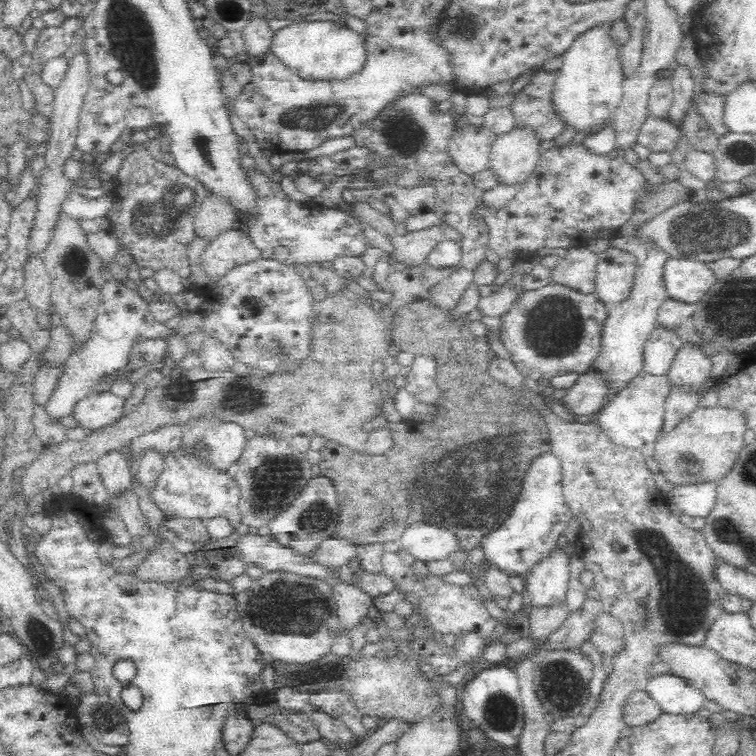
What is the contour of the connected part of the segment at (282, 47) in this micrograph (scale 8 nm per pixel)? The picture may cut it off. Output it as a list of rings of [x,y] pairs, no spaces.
[[[334,22],[293,23],[275,33],[271,52],[303,82],[337,82],[350,80],[362,72],[367,50],[363,40],[346,25]]]

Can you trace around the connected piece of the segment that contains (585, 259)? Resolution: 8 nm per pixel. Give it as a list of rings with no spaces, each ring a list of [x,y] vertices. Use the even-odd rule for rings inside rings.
[[[587,246],[568,249],[568,254],[548,270],[548,284],[589,295],[594,292],[596,257]]]

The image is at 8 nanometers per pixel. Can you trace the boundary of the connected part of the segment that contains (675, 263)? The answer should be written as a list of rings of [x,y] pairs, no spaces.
[[[672,258],[662,265],[661,279],[667,298],[684,304],[700,302],[716,282],[706,264]]]

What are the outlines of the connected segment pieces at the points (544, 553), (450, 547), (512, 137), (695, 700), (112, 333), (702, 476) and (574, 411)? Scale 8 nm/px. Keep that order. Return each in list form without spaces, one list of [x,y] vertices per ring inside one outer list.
[[[551,453],[538,456],[523,474],[516,502],[506,520],[480,540],[479,546],[490,567],[526,579],[540,562],[544,562],[556,548],[560,536],[573,517],[563,494],[562,470],[558,458]]]
[[[414,517],[413,523],[407,526],[397,542],[400,548],[422,562],[446,559],[458,550],[458,542],[452,533],[435,525],[417,522]]]
[[[512,129],[497,136],[489,154],[487,170],[501,186],[518,186],[528,182],[538,164],[539,145],[531,132]]]
[[[670,673],[649,677],[643,682],[643,690],[658,706],[662,713],[672,715],[689,715],[703,708],[707,699],[698,689],[692,688],[684,679],[672,676]]]
[[[114,278],[104,281],[99,297],[100,302],[92,338],[82,354],[78,354],[76,358],[70,356],[63,373],[61,373],[58,390],[54,392],[54,396],[45,406],[46,412],[52,418],[68,415],[74,404],[88,395],[88,389],[92,385],[98,384],[100,378],[124,367],[136,336],[140,336],[140,332],[152,332],[152,338],[160,338],[169,332],[163,323],[153,317],[150,312],[150,302],[122,281]]]
[[[702,407],[696,408],[693,410],[686,418],[683,418],[677,425],[674,430],[669,430],[666,434],[662,435],[662,438],[658,439],[658,442],[655,444],[653,458],[658,464],[660,468],[660,473],[664,474],[664,478],[666,481],[670,482],[674,487],[682,487],[683,485],[688,484],[697,484],[700,483],[710,483],[716,482],[716,480],[720,480],[720,478],[724,478],[732,468],[734,468],[734,462],[736,462],[736,458],[738,458],[738,452],[742,450],[742,436],[744,436],[744,420],[742,420],[742,416],[738,414],[738,412],[734,412],[734,410],[722,410],[722,408],[712,408],[708,407],[708,410],[702,410]]]
[[[590,368],[588,372],[579,376],[578,382],[570,390],[567,390],[562,404],[570,416],[595,418],[597,412],[606,405],[606,401],[605,388]]]

